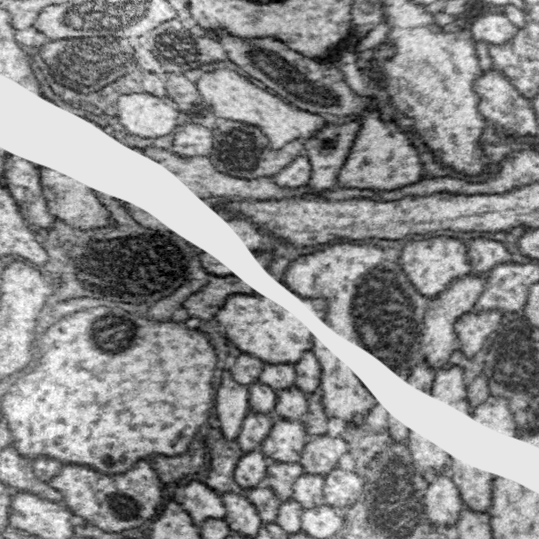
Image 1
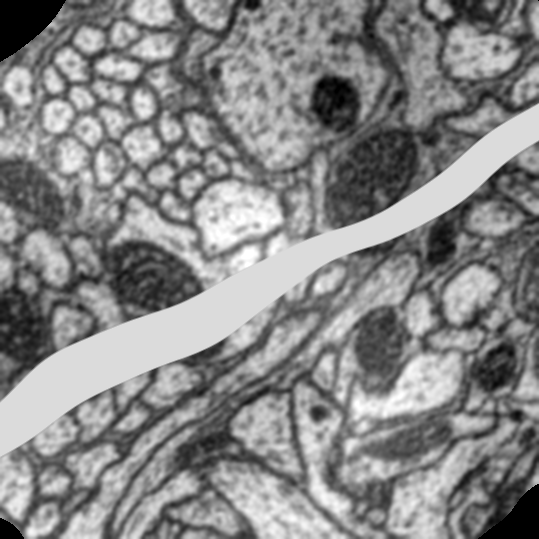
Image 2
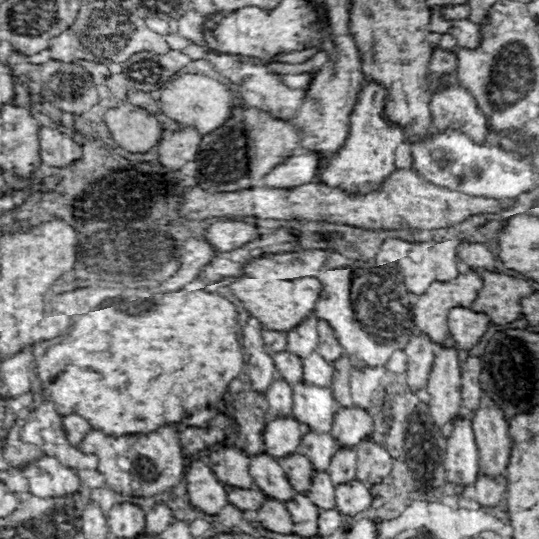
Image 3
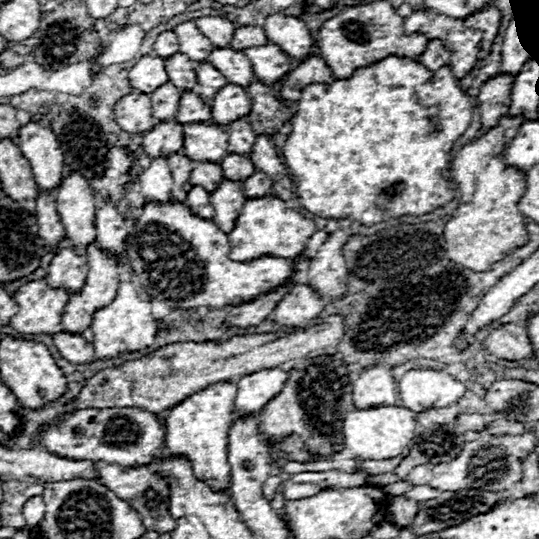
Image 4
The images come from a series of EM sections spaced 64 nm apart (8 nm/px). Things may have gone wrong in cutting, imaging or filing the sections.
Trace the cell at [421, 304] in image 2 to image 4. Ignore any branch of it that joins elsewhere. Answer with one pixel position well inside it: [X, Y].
[376, 384]

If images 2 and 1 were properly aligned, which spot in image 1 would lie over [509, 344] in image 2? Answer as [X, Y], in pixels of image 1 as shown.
[151, 50]

